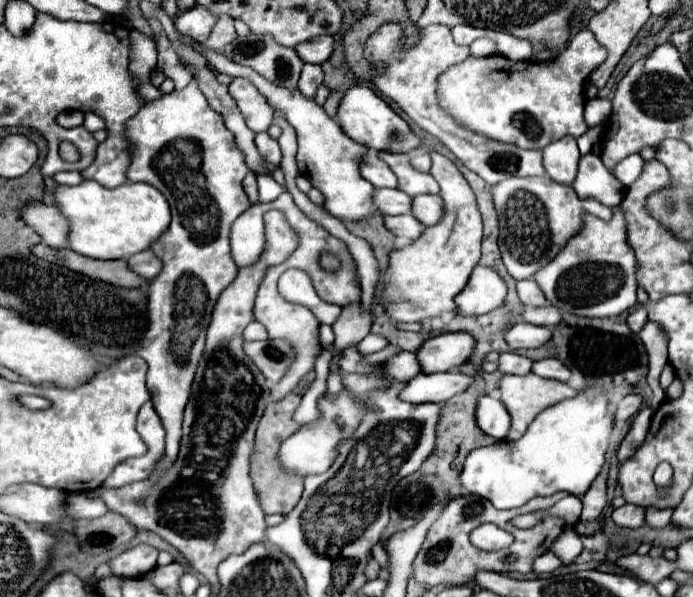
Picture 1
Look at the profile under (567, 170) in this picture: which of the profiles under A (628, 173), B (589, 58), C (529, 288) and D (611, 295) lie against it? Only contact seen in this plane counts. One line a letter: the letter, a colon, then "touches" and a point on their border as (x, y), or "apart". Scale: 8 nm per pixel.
A: apart
B: touches (560, 138)
C: apart
D: apart

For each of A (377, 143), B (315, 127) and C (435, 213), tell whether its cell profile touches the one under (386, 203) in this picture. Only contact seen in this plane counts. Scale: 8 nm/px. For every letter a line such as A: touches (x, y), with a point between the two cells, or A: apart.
A: apart
B: touches (372, 199)
C: touches (411, 205)

